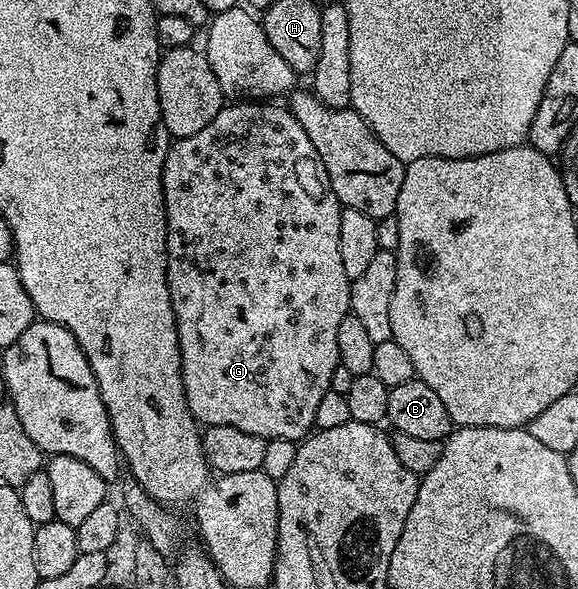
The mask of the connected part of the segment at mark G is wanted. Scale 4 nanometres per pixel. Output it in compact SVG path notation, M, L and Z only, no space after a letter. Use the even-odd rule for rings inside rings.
M233 101L222 106L219 113L199 133L176 140L170 146L161 187L165 190L165 220L167 221L167 285L177 322L177 336L181 350L181 376L185 390L185 404L198 424L205 427L231 425L255 437L292 439L300 441L314 430L315 412L331 385L331 373L340 364L339 344L336 341L343 317L350 314L350 280L343 270L343 256L339 253L339 225L341 203L326 182L325 166L311 145L311 137L303 125L284 106L273 107L269 101Z

